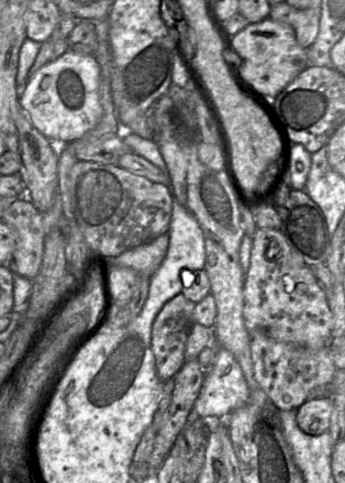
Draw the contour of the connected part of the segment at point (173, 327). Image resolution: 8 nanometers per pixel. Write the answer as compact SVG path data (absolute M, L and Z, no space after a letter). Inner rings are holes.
M180 293L164 304L153 322L151 349L155 358L157 376L162 382L174 378L185 363L185 345L190 329L195 323L193 318L195 305Z

